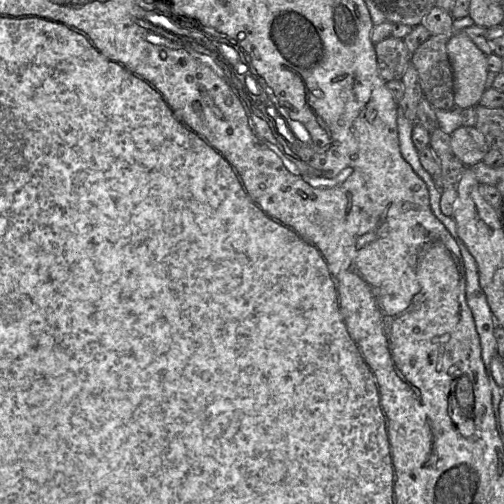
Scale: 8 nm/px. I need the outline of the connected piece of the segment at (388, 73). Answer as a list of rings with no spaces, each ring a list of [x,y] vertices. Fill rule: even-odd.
[[[392,36],[375,44],[378,73],[384,82],[401,80],[407,66],[411,63],[403,39]]]

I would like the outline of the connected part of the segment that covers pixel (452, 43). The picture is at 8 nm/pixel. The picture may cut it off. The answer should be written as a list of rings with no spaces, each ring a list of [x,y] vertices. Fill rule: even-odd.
[[[462,31],[448,39],[447,53],[454,76],[456,108],[476,107],[486,90],[487,55]]]

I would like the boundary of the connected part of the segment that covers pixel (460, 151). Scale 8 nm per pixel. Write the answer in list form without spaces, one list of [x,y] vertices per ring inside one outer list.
[[[461,126],[451,134],[451,146],[458,159],[470,167],[483,161],[488,152],[484,135],[475,126]]]

